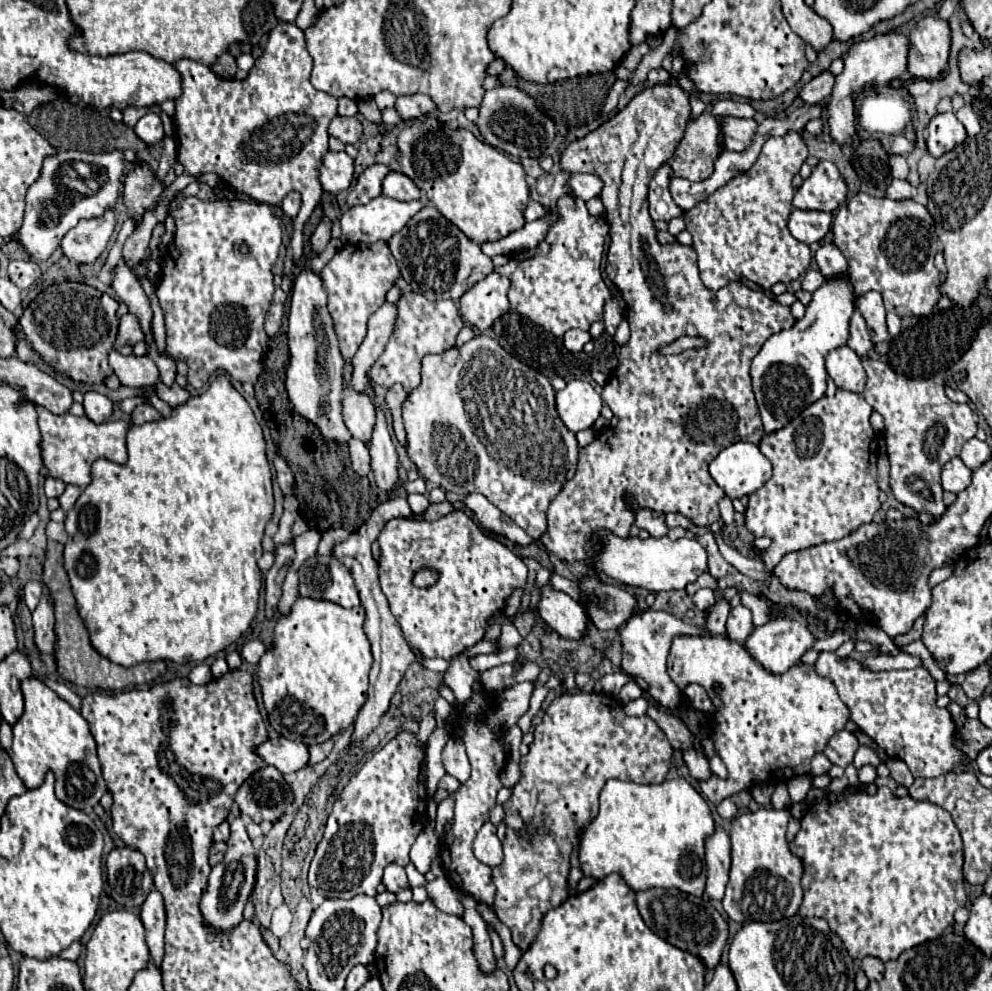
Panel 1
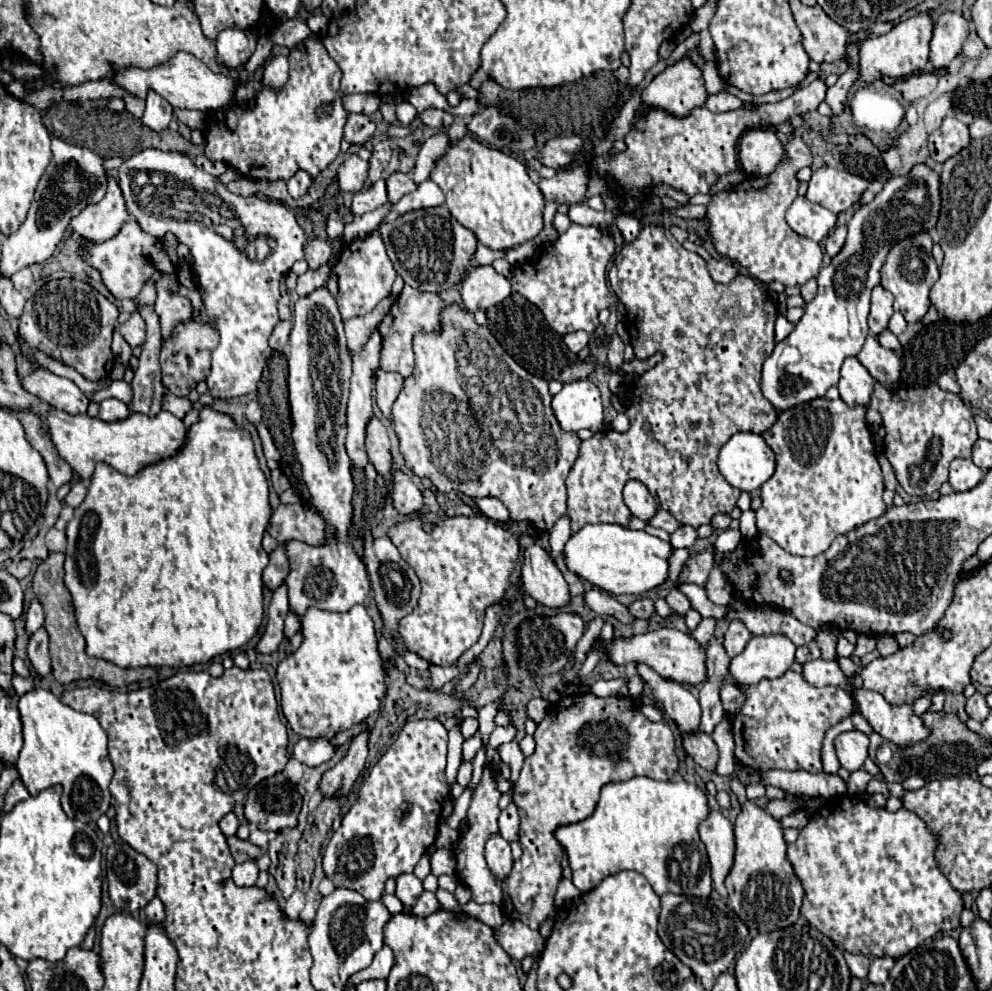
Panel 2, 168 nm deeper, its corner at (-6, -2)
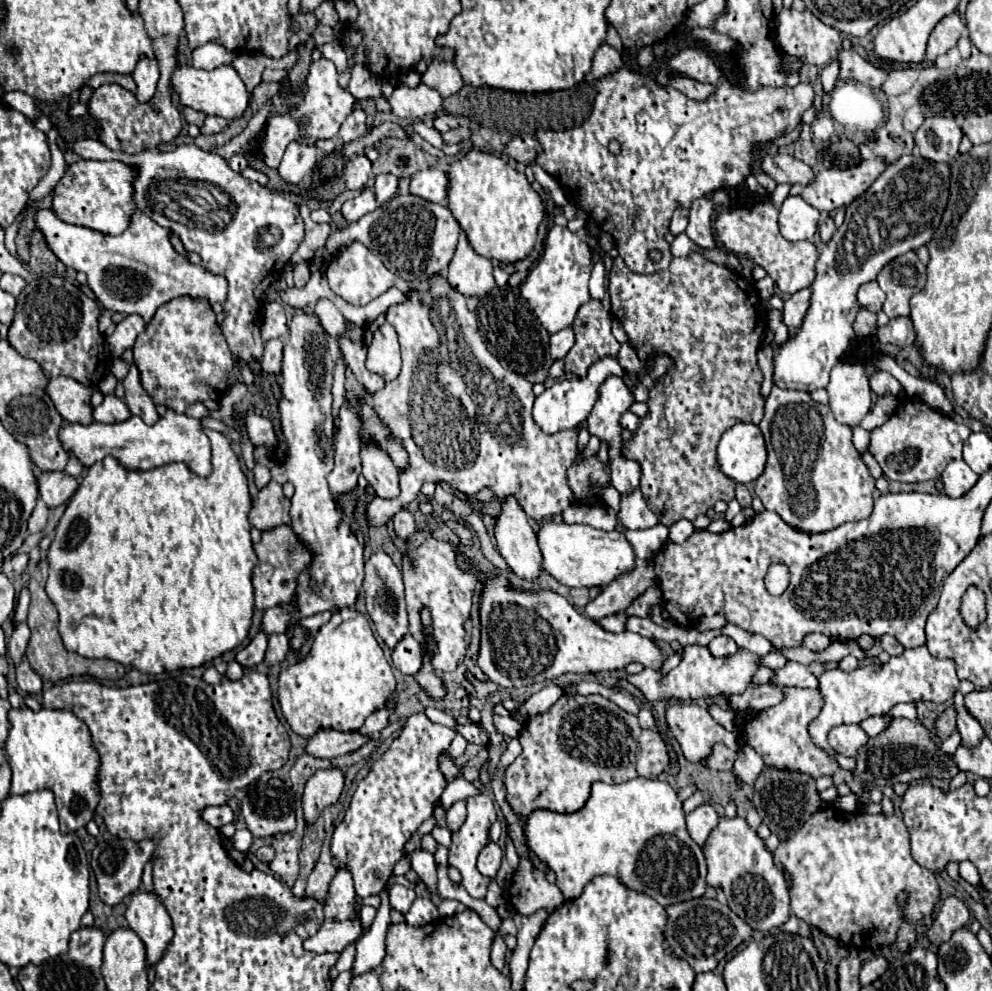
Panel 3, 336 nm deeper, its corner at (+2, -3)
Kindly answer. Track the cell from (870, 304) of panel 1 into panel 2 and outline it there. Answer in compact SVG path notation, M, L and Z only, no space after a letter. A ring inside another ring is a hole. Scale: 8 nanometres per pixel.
M876 286L872 290L872 308L868 316L868 326L872 334L882 334L888 328L888 320L892 316L892 294L884 290L882 286Z

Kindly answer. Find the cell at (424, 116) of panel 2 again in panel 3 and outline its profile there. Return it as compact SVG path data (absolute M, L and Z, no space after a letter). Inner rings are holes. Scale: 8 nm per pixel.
M438 113L438 115L432 119L432 125L434 125L440 133L460 127L458 121L456 121L456 117L454 117L454 115L448 115L448 113Z

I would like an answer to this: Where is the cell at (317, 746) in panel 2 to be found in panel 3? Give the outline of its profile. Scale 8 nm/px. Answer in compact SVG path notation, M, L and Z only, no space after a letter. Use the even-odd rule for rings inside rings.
M318 731L310 741L306 751L316 757L338 757L346 755L350 751L360 749L366 745L372 737L360 733L360 731Z

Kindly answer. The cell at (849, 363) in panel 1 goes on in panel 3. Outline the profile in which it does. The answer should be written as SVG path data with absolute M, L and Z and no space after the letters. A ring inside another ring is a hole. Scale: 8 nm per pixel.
M840 361L832 373L826 387L830 395L830 407L836 421L854 427L870 411L870 385L864 375L864 367L854 361Z

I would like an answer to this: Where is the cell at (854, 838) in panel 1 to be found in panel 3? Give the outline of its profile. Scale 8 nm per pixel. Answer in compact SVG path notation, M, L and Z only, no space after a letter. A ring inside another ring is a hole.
M820 809L792 837L778 845L774 851L774 861L792 875L790 899L794 915L842 941L844 945L868 947L870 943L878 943L880 947L890 947L902 919L916 925L920 919L932 915L940 899L934 873L914 861L910 853L908 829L896 815L884 817L882 813L864 815L858 811L846 813L840 809ZM902 889L910 893L910 901L904 909L898 909L896 897Z

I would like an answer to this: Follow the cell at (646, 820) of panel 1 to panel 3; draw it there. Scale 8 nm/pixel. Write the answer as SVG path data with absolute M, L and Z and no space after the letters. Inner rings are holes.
M644 777L618 785L596 781L590 799L576 813L556 813L548 809L532 811L524 821L524 837L528 849L556 873L556 885L566 899L576 899L582 889L600 875L612 875L624 887L644 893L664 907L702 897L706 891L706 863L702 849L692 841L686 829L682 801L666 781Z

